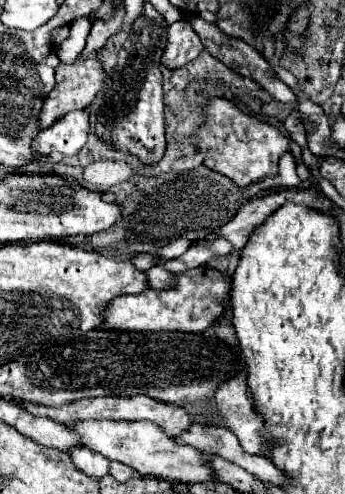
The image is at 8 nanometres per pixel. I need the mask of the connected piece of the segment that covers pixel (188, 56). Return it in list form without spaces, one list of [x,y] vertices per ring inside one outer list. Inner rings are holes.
[[[177,21],[169,25],[167,35],[167,47],[163,51],[161,63],[169,69],[177,69],[193,61],[203,51],[203,43],[199,41],[199,35],[191,27],[189,21]]]

